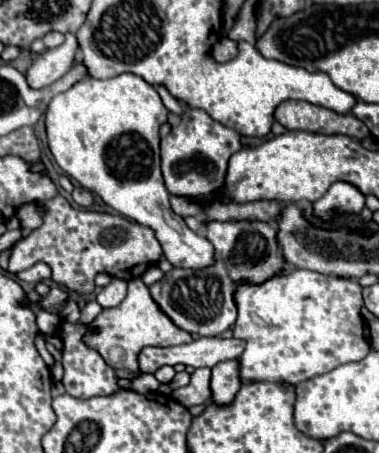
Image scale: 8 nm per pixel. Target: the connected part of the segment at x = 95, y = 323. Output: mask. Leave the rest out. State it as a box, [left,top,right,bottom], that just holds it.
[83,279,191,395]

